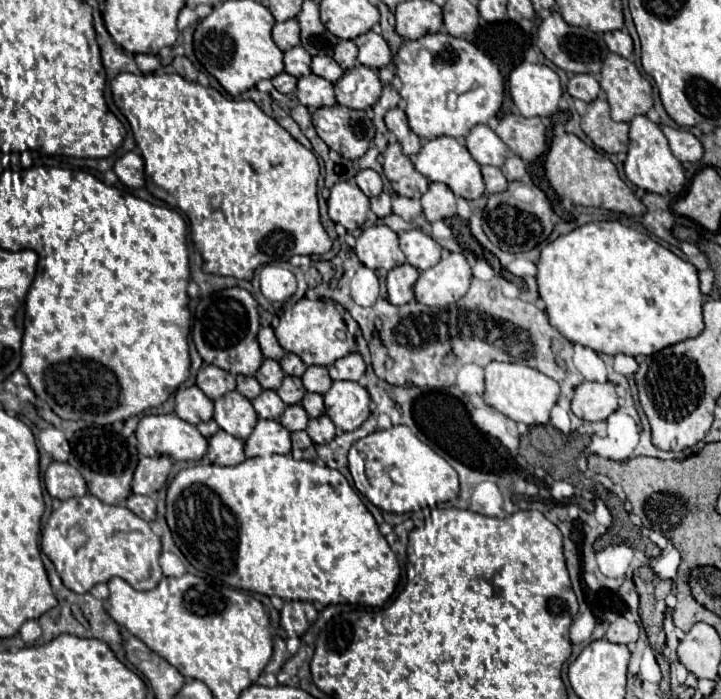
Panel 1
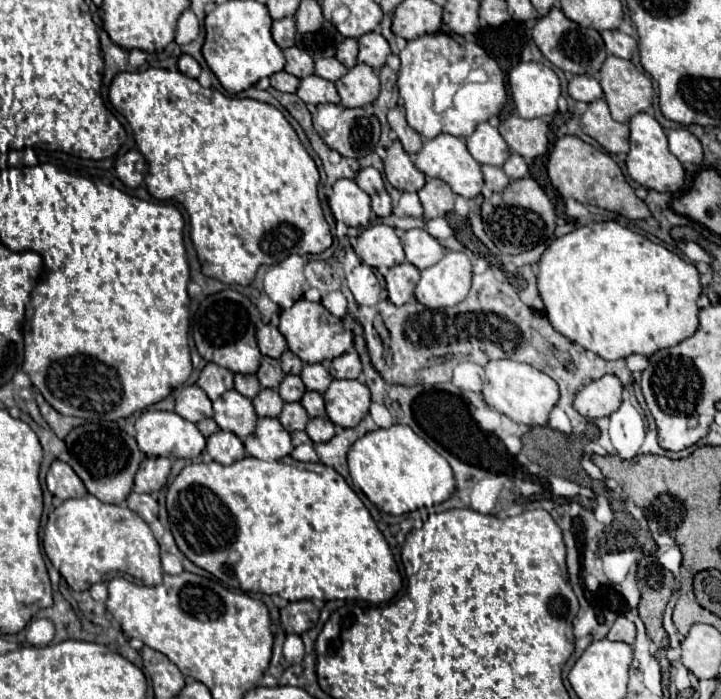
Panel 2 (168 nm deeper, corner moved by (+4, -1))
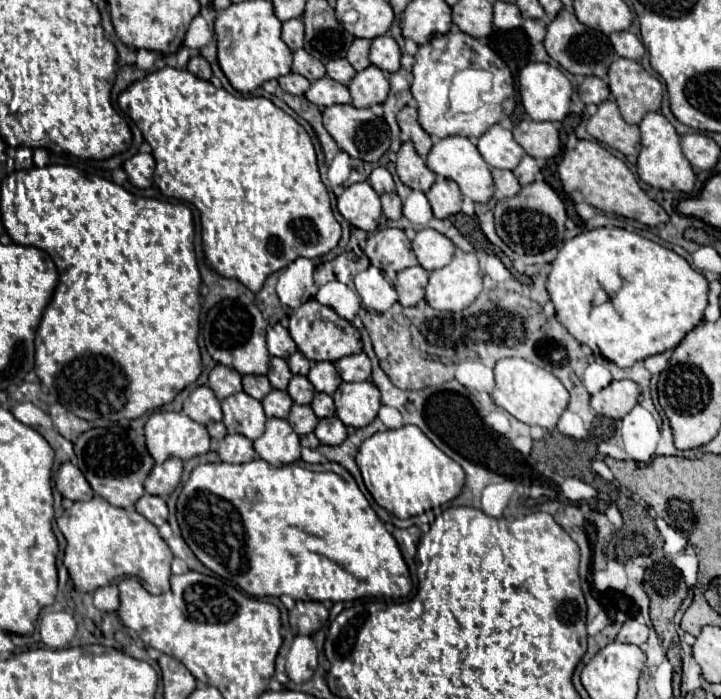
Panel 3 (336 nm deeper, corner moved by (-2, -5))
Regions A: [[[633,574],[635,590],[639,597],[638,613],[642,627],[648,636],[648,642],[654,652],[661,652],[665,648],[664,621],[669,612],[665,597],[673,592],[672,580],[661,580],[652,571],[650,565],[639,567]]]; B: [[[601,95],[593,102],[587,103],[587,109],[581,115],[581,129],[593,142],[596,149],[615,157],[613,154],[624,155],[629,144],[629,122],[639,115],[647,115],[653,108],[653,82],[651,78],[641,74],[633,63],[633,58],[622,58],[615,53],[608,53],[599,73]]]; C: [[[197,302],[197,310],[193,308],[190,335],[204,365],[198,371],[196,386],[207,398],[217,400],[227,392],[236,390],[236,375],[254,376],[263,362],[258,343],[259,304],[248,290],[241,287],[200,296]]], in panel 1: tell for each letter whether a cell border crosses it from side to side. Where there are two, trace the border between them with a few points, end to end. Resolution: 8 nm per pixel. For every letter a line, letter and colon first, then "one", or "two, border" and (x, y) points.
A: one
B: two, border (601, 94), (608, 103), (610, 116), (616, 121), (625, 121), (627, 123)
C: two, border (204, 363), (211, 363), (235, 375)

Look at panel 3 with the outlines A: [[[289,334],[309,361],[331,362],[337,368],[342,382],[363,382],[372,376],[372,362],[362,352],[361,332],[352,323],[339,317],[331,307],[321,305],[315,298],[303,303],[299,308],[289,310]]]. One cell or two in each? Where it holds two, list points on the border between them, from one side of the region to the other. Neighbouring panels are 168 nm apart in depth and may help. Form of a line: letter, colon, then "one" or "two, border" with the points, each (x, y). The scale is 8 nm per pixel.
A: two, border (361, 352), (343, 356), (333, 363)

